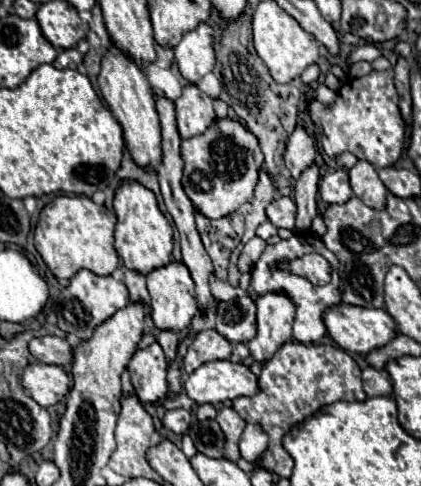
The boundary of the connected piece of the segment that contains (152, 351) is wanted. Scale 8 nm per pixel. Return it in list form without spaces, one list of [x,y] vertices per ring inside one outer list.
[[[157,342],[143,350],[137,350],[127,370],[131,374],[131,384],[135,386],[135,392],[143,404],[159,402],[165,398],[167,358]]]

